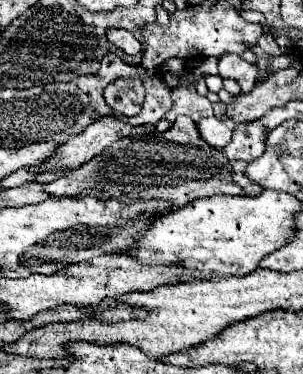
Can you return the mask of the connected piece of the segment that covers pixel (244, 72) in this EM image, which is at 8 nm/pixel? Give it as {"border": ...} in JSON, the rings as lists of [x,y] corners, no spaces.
{"border":[[[230,53],[220,59],[218,67],[220,67],[220,77],[234,79],[240,85],[242,93],[250,93],[256,87],[256,83],[260,83],[262,79],[268,79],[272,75],[270,71],[266,71],[262,75],[256,65],[246,63],[240,55],[230,55]]]}

